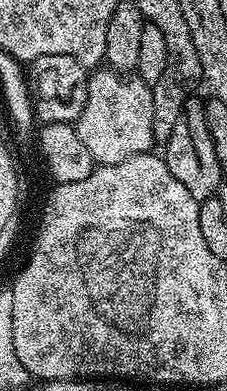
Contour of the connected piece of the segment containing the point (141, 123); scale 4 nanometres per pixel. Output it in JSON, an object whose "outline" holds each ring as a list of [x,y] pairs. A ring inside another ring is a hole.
{"outline":[[[97,67],[88,74],[87,103],[77,116],[75,128],[79,140],[87,151],[91,151],[91,159],[97,165],[123,163],[123,159],[131,159],[140,153],[148,153],[154,148],[155,140],[152,131],[152,95],[150,86],[136,75],[122,75],[116,69]]]}

